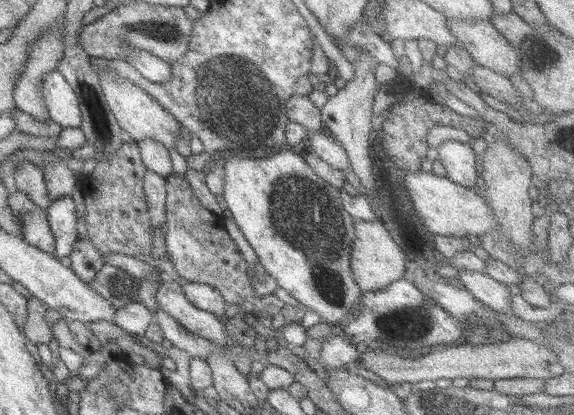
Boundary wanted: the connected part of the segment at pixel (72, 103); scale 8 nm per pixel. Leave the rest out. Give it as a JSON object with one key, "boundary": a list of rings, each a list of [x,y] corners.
{"boundary":[[[52,70],[43,75],[42,99],[51,122],[63,129],[79,127],[77,97],[60,72]]]}

